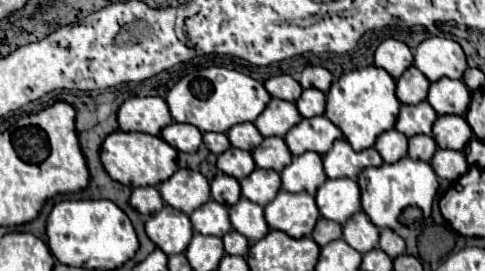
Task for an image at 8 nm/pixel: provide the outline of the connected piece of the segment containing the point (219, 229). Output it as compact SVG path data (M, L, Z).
M205 202L201 208L197 208L191 216L191 224L197 232L201 234L211 234L211 236L223 236L231 230L229 222L229 210L227 206L221 206L219 202Z

